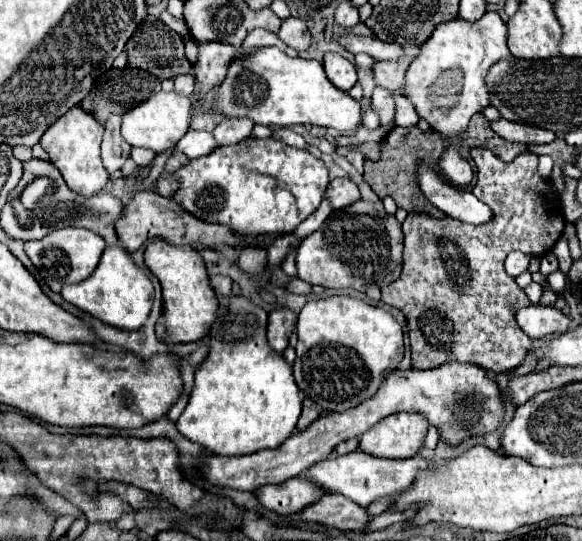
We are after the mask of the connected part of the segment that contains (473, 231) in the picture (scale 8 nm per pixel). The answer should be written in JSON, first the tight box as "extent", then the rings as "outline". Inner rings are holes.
{"extent":[381,147,565,373],"outline":[[[475,147],[471,149],[471,159],[479,169],[477,185],[472,188],[472,193],[490,206],[493,219],[483,225],[467,225],[459,223],[457,219],[433,219],[425,213],[409,213],[403,221],[403,273],[395,283],[381,289],[381,301],[401,309],[407,319],[411,339],[411,363],[415,369],[435,369],[449,361],[469,361],[493,373],[507,373],[519,367],[525,355],[533,349],[531,337],[525,335],[515,321],[515,311],[531,305],[531,301],[527,299],[525,291],[519,289],[515,279],[505,273],[503,261],[511,251],[543,257],[553,249],[565,227],[561,197],[557,195],[551,179],[545,181],[537,173],[537,155],[531,151],[525,151],[511,163],[505,163],[489,149]]]}

